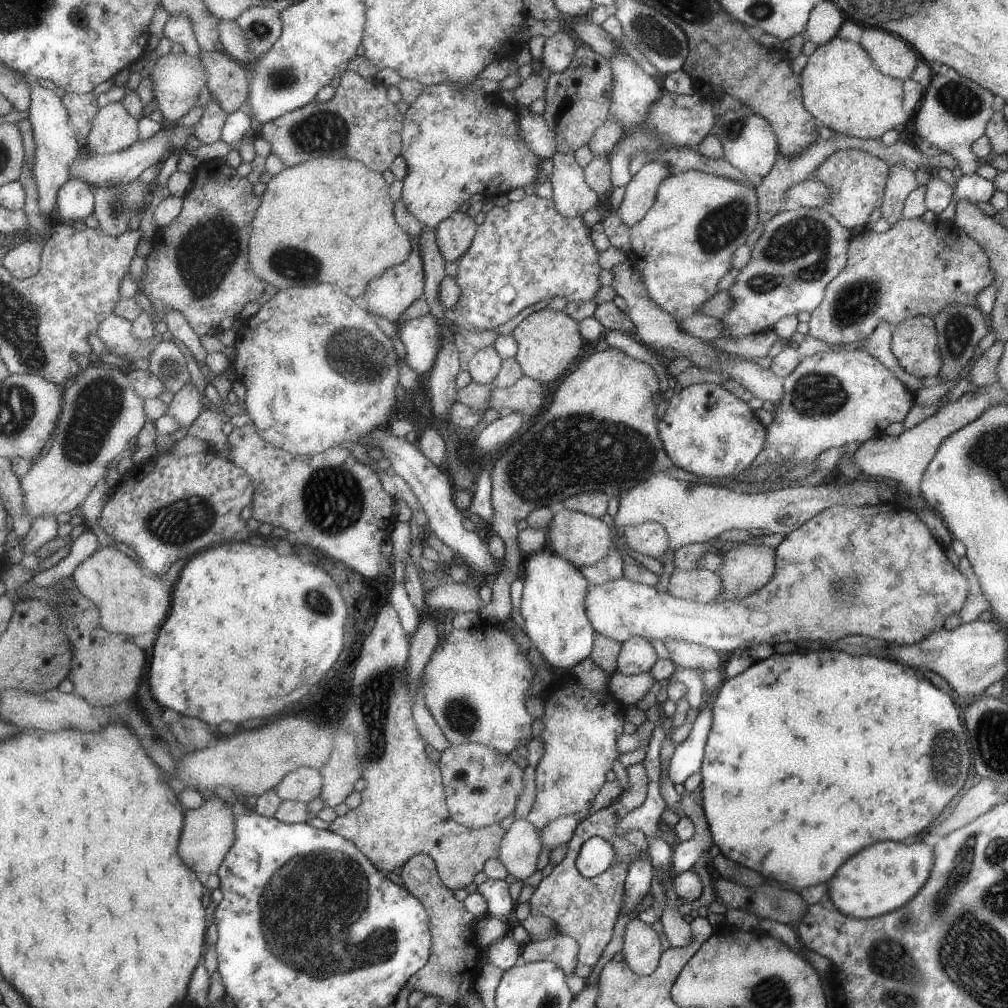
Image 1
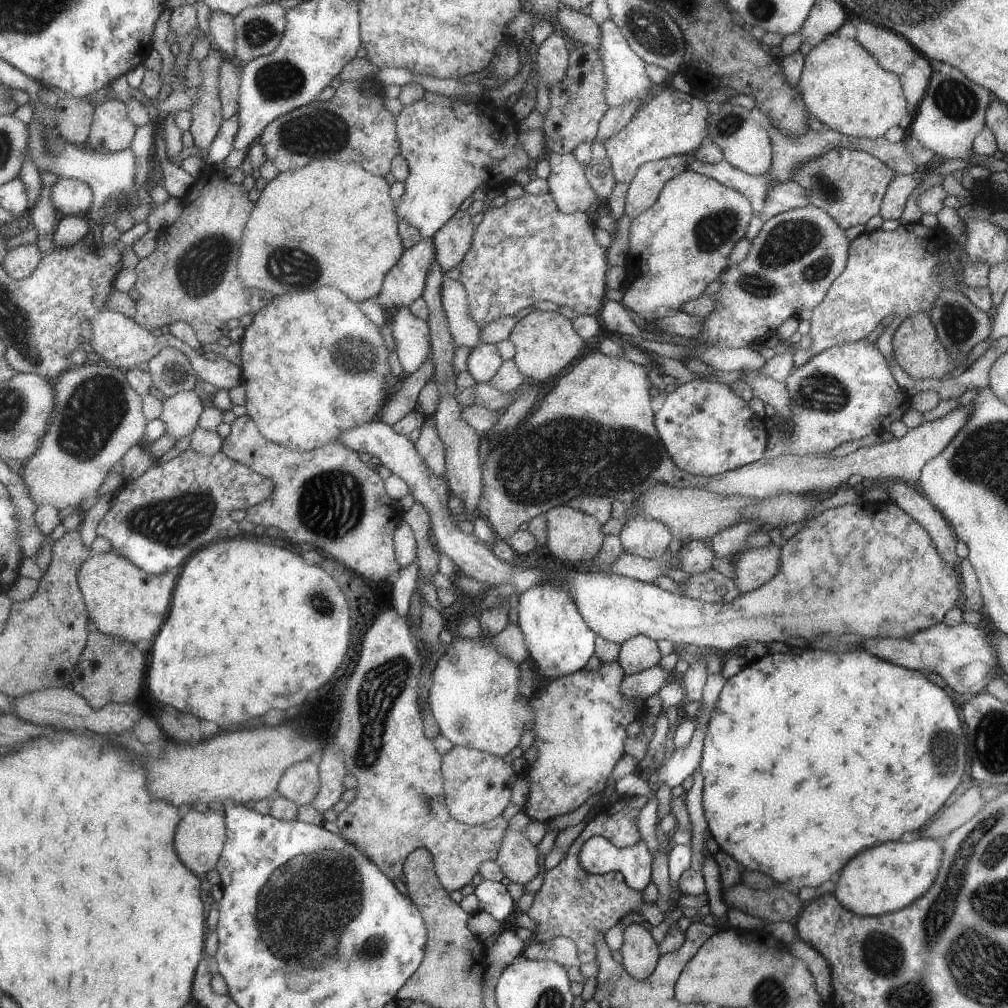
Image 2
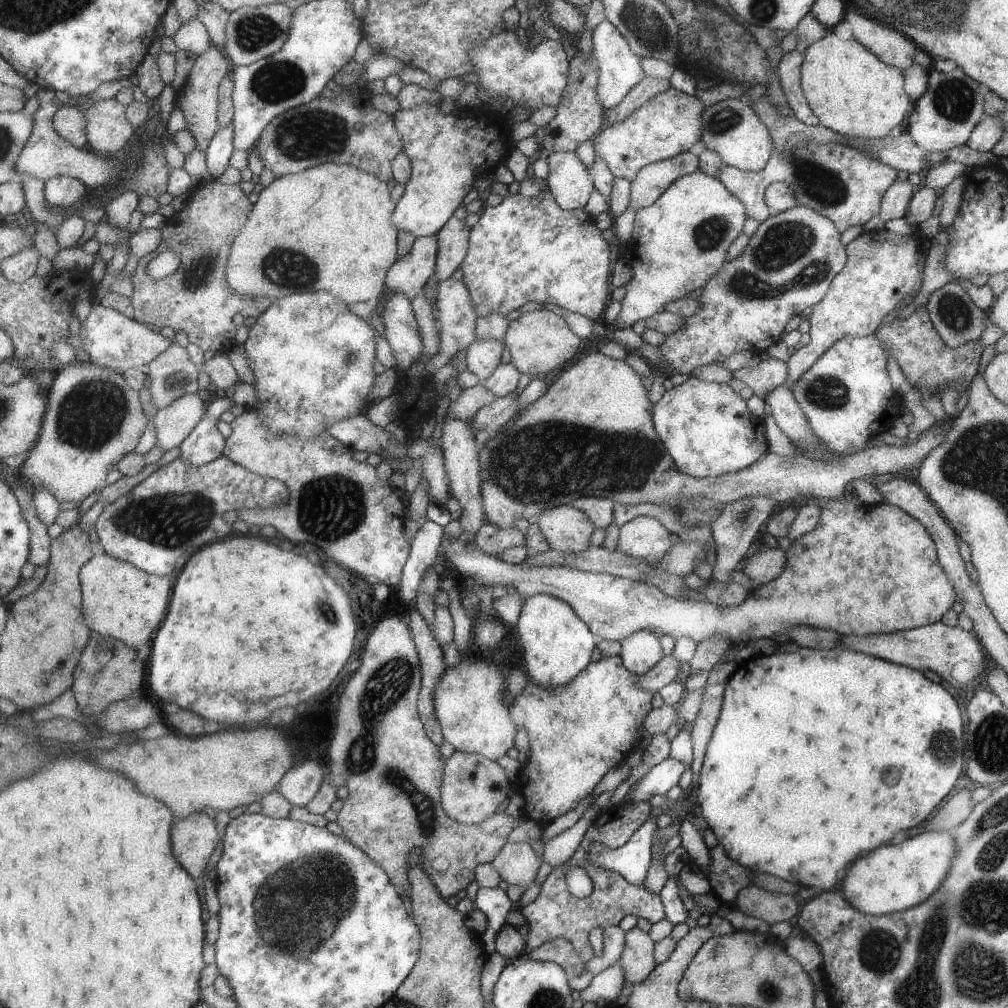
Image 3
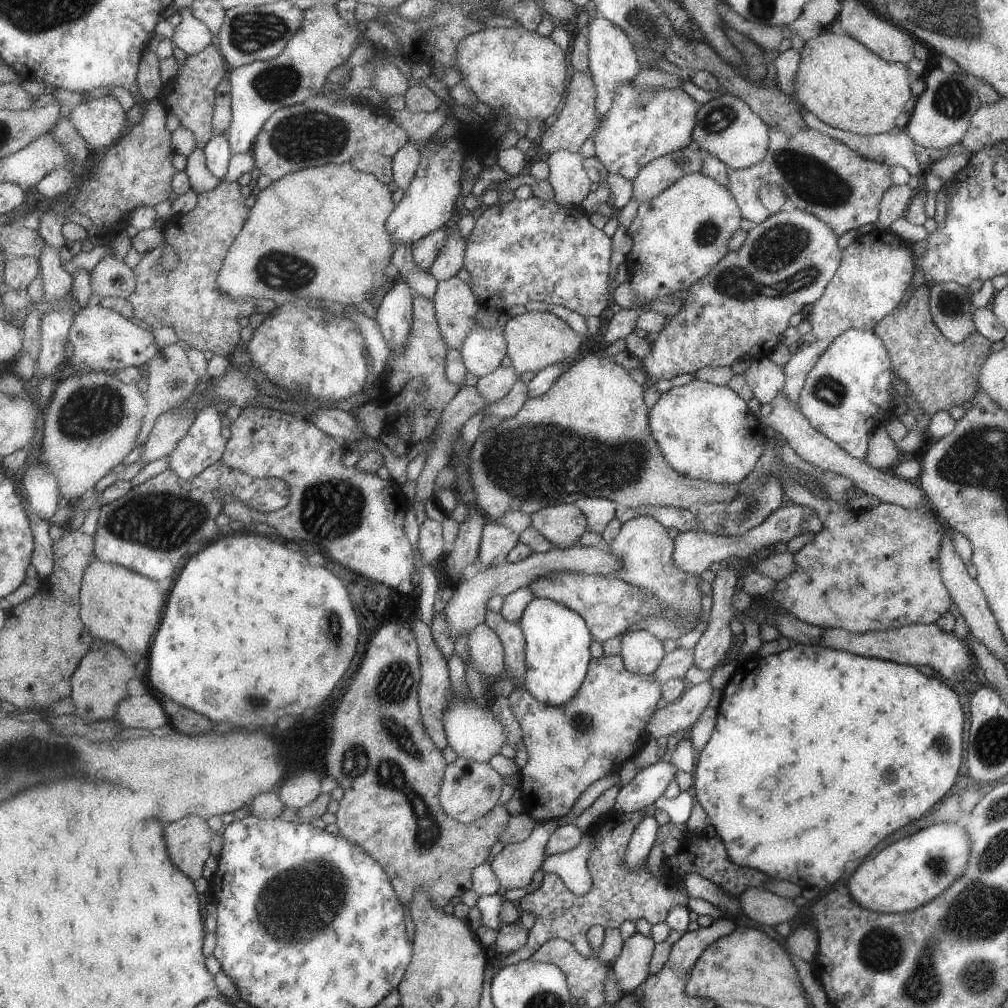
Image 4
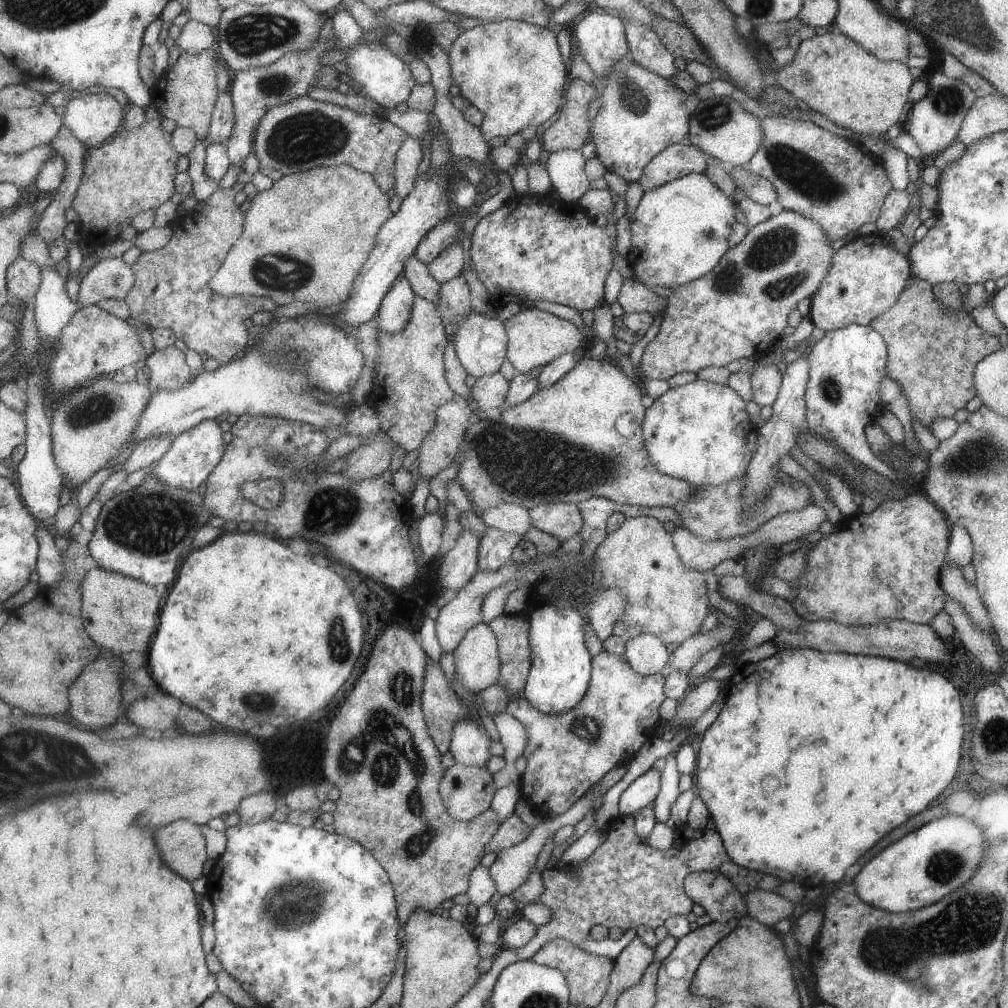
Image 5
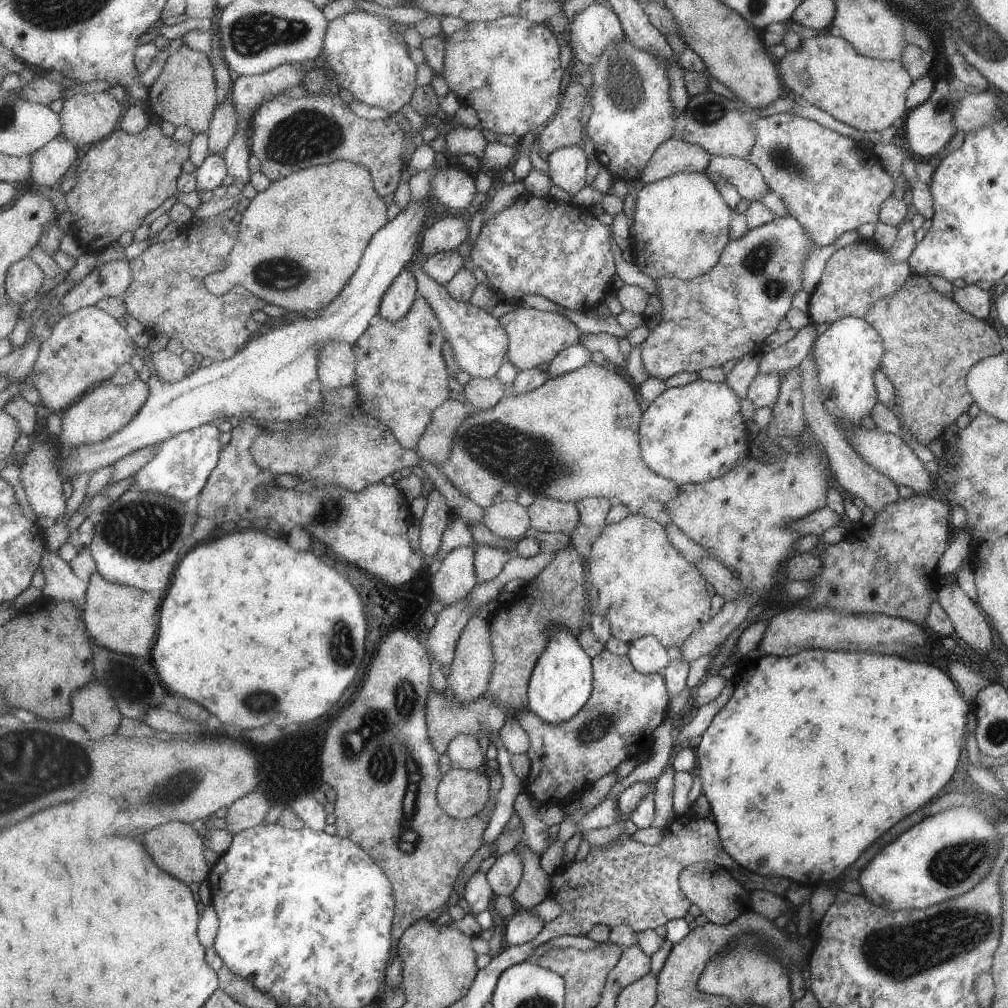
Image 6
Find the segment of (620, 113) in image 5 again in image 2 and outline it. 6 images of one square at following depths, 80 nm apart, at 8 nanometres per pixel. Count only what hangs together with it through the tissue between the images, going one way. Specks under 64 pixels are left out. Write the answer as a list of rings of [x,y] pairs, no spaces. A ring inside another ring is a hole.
[[[664,84],[637,108],[631,120],[617,134],[604,140],[602,145],[609,157],[614,181],[627,184],[647,161],[693,154],[701,140],[708,136],[707,117],[712,108],[694,95],[680,93]]]

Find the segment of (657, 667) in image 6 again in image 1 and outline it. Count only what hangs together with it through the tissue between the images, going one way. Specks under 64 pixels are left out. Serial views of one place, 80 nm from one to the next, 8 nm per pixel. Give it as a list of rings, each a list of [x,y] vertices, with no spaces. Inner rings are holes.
[[[631,637],[620,644],[616,670],[624,675],[636,675],[650,670],[657,660],[653,645],[643,637]]]

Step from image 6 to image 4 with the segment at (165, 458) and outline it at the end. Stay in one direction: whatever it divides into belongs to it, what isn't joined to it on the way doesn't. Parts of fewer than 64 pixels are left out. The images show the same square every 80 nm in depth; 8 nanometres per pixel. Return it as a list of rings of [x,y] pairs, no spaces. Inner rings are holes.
[[[217,403],[205,407],[200,412],[195,424],[170,454],[169,460],[163,461],[163,463],[168,464],[169,469],[173,469],[183,480],[191,481],[206,468],[222,460],[228,439],[223,438],[223,416],[221,415],[223,414],[217,408]]]

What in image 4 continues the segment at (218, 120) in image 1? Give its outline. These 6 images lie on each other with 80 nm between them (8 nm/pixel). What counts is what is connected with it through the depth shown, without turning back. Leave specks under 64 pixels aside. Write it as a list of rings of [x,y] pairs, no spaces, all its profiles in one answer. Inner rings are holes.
[[[209,45],[203,52],[188,56],[184,65],[178,70],[176,77],[165,84],[158,96],[166,106],[169,114],[174,114],[181,120],[181,126],[192,130],[198,140],[198,148],[203,149],[215,136],[214,112],[220,82],[228,78],[229,64],[222,55],[219,46]]]

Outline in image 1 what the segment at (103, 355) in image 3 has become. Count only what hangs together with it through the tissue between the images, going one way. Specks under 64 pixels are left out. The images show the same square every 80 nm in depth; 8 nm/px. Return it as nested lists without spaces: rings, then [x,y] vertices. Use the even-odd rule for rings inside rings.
[[[113,313],[100,325],[98,335],[105,341],[110,354],[132,357],[133,362],[139,358],[149,358],[157,340],[139,341],[132,335],[134,323]]]

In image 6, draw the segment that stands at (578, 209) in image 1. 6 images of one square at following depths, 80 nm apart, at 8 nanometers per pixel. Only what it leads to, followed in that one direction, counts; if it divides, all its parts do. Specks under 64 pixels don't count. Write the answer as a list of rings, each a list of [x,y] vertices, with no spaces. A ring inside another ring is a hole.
[[[581,146],[556,149],[547,157],[548,178],[552,185],[573,196],[586,186],[588,162]]]

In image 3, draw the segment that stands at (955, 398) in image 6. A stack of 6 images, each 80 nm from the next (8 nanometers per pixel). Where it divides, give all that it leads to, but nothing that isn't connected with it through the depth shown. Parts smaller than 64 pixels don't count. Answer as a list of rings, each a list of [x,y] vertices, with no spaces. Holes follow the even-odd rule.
[[[924,305],[917,308],[904,320],[886,323],[873,333],[874,337],[889,350],[905,378],[913,388],[919,390],[921,397],[923,395],[938,396],[938,390],[942,389],[942,384],[945,381],[955,383],[960,388],[960,395],[967,393],[971,378],[975,376],[977,368],[979,368],[979,356],[984,349],[979,340],[969,341],[964,345],[950,349],[934,329]]]

